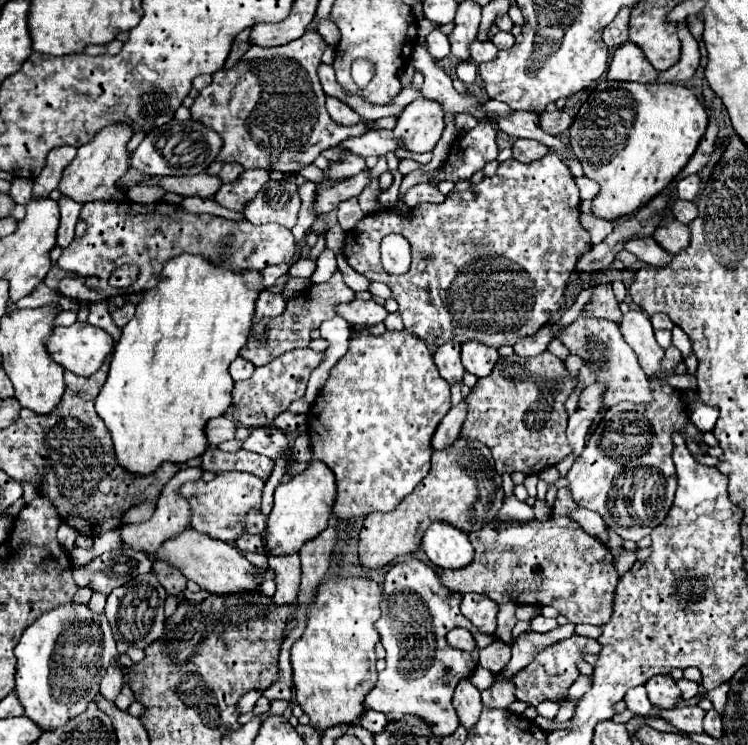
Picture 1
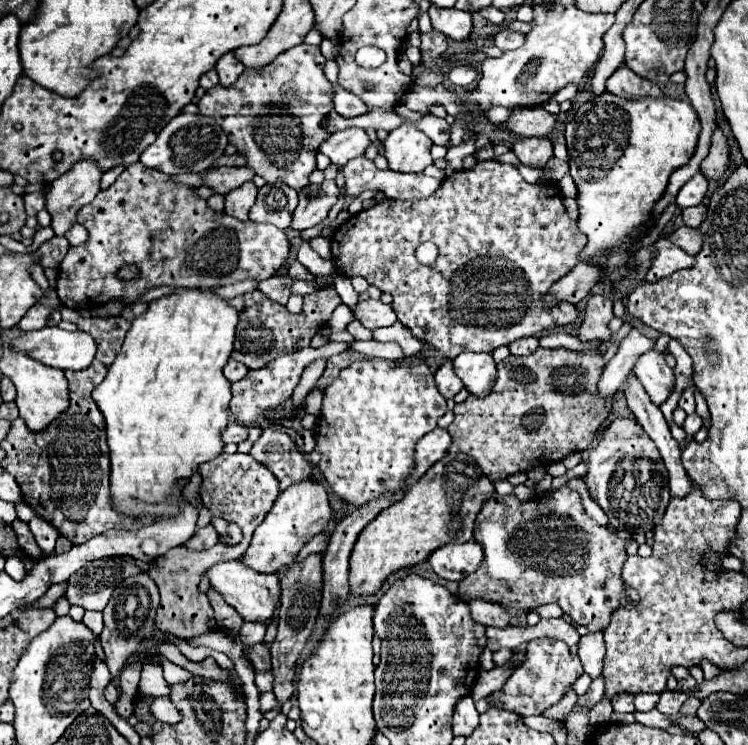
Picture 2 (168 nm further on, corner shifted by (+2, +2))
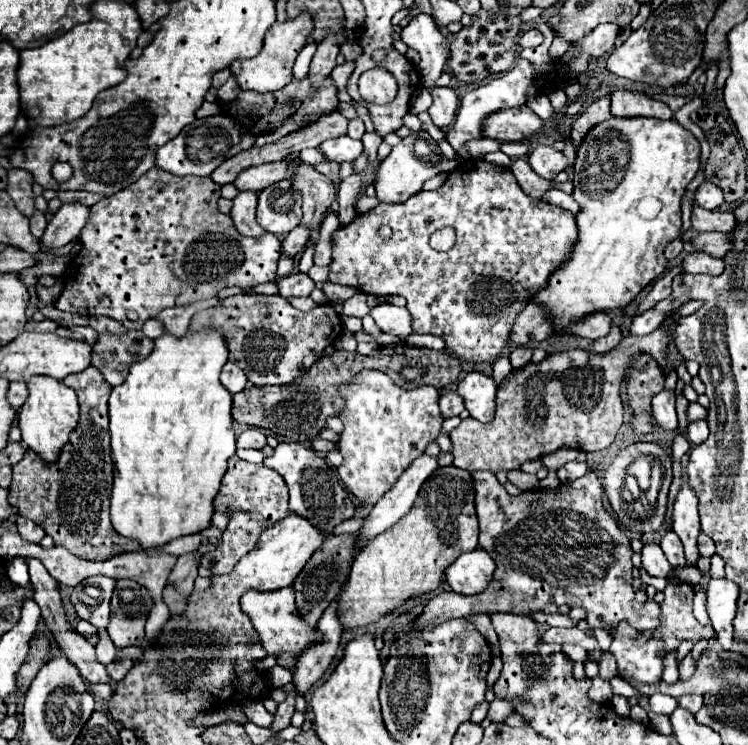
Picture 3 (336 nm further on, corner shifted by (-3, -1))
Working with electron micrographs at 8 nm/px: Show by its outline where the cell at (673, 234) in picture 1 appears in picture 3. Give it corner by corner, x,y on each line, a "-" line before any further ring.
701,232
693,240
693,246
695,250
707,252
713,258
723,258
723,254
731,250
731,238
729,234
723,234
723,232

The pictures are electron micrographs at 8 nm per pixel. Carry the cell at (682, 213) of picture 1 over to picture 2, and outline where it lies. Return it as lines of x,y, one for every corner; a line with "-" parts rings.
694,205
688,209
682,209
682,221
688,227
698,227
704,217
706,217
706,205

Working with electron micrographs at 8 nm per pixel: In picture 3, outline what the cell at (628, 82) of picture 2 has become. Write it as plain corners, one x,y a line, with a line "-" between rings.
615,90
611,92
611,114
619,118
659,118
673,120
673,112
667,104
655,102
639,92

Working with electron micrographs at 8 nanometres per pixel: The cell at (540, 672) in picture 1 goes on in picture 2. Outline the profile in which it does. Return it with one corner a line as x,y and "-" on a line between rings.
534,639
526,645
528,657
526,661
514,669
510,679
504,683
504,687
496,693
492,693
494,699
504,703
504,709
516,713
516,715
540,715
550,705
558,703
566,689
576,683
576,679
584,673
582,663
578,657
570,655
570,649
564,641
558,639

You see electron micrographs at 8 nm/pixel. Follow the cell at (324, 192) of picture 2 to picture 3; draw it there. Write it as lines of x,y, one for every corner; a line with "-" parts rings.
297,226
295,230
291,230
291,232
283,238
283,242
281,242
281,254
287,256
287,258
295,258
297,254
301,254
301,252
305,250
307,238
309,238
309,228

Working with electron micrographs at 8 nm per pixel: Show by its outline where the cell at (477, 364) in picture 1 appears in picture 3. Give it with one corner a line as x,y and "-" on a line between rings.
469,372
459,382
457,392
465,402
469,416
473,416
479,422
491,422
495,414
495,392
497,392
497,386
491,376
485,376
481,372

